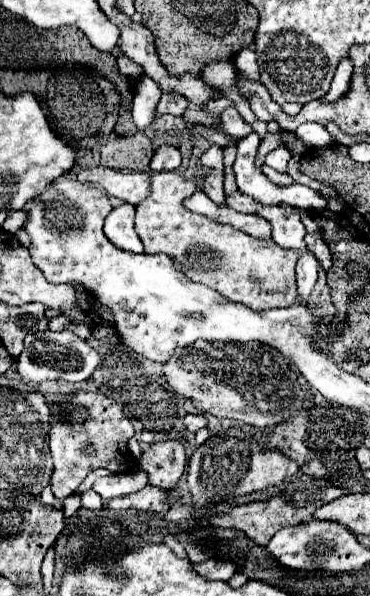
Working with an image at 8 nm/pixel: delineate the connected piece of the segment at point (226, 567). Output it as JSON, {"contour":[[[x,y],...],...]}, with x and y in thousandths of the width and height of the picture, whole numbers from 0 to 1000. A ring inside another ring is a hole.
{"contour":[[[568,936],[557,943],[524,946],[524,956],[530,963],[546,963],[546,970],[562,970],[562,973],[622,973],[638,960],[638,950],[627,943],[589,943]]]}

